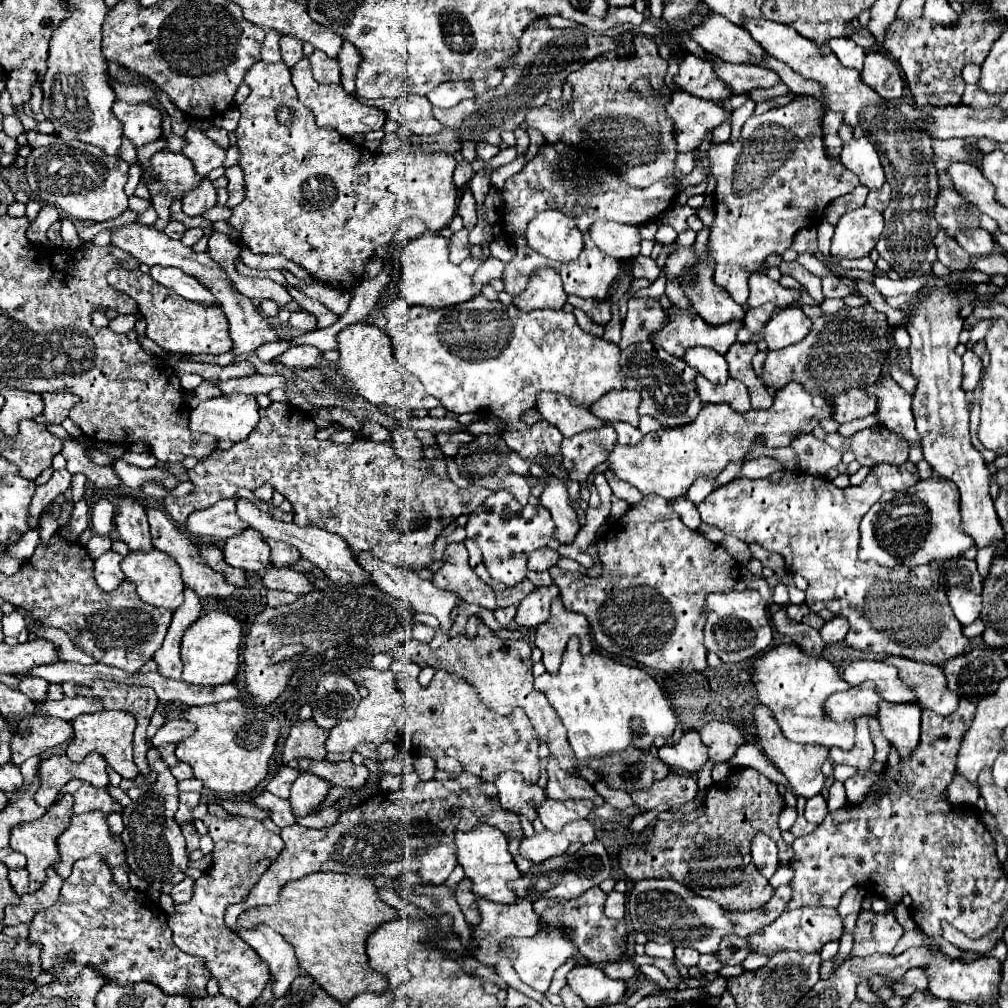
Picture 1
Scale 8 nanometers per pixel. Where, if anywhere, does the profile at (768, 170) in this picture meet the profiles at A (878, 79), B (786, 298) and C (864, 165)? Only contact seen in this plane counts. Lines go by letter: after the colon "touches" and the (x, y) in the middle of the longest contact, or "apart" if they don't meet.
A: apart
B: touches (748, 284)
C: touches (849, 170)

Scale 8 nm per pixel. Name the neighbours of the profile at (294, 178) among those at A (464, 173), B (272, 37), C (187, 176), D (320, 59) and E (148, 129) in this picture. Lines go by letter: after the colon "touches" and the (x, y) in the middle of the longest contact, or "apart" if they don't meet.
A: touches (453, 179)
B: touches (270, 62)
C: apart
D: apart
E: apart

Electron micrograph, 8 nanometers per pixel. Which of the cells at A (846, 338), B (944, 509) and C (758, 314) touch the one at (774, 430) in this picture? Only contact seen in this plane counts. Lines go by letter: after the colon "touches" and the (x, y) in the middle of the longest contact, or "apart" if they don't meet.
A: touches (805, 390)
B: apart
C: apart

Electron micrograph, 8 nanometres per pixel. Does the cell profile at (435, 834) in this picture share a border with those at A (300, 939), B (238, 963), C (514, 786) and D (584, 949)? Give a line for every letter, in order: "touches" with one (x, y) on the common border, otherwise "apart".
A: touches (279, 899)
B: touches (244, 900)
C: touches (499, 801)
D: apart

